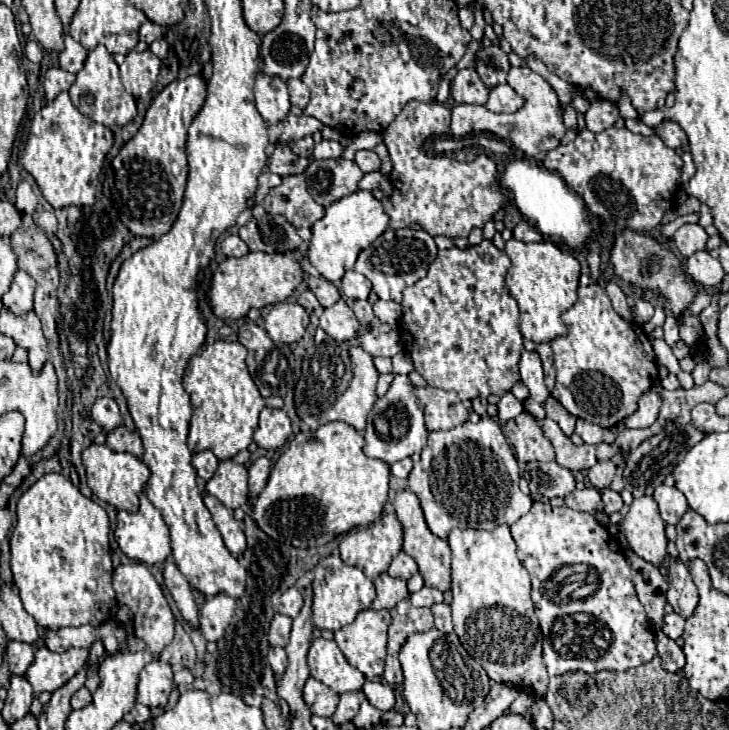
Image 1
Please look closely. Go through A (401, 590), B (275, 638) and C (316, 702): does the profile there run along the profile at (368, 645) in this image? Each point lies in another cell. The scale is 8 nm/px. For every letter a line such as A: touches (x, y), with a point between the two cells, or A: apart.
A: touches (379, 609)
B: apart
C: apart

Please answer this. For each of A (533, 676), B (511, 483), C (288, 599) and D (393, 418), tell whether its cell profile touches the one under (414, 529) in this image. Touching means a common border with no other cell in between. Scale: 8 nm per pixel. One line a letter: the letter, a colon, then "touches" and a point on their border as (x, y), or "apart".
A: touches (450, 562)
B: touches (424, 517)
C: apart
D: apart

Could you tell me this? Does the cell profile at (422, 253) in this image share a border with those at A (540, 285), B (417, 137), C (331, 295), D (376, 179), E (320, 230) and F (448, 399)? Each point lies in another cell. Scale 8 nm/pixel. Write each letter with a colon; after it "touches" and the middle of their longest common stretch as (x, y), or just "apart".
A: apart
B: touches (400, 228)
C: apart
D: apart
E: touches (367, 247)
F: apart

